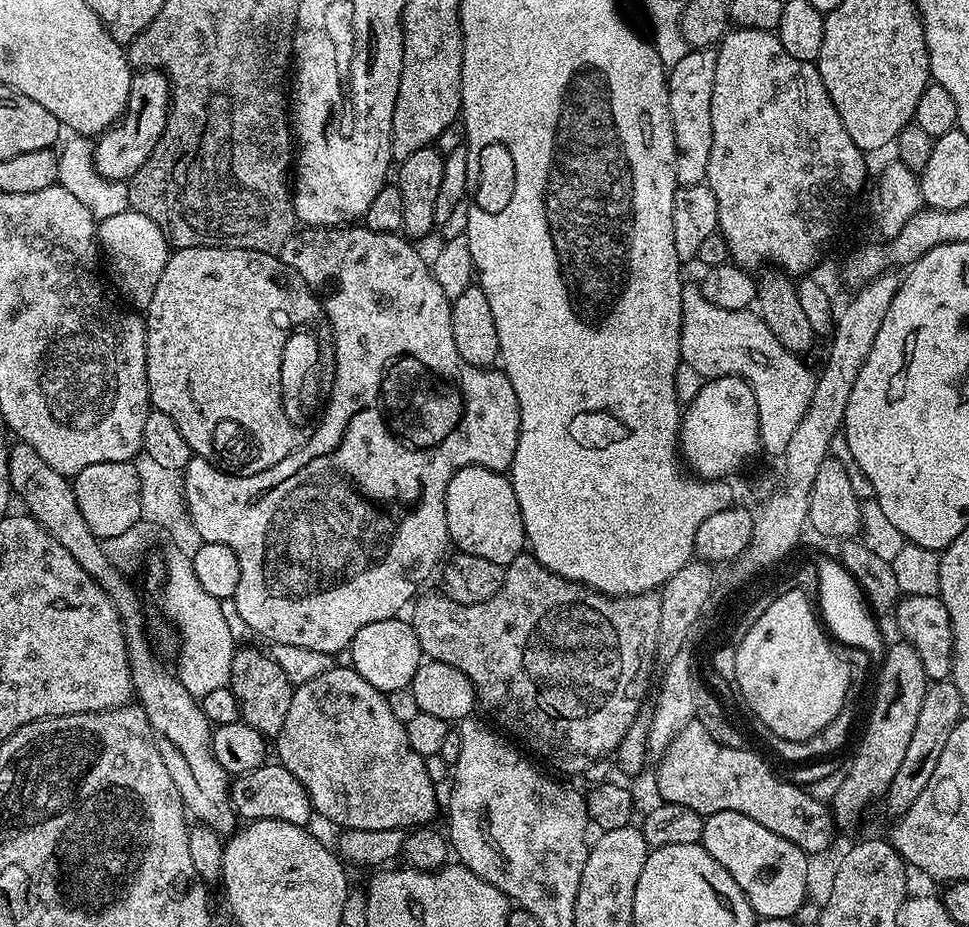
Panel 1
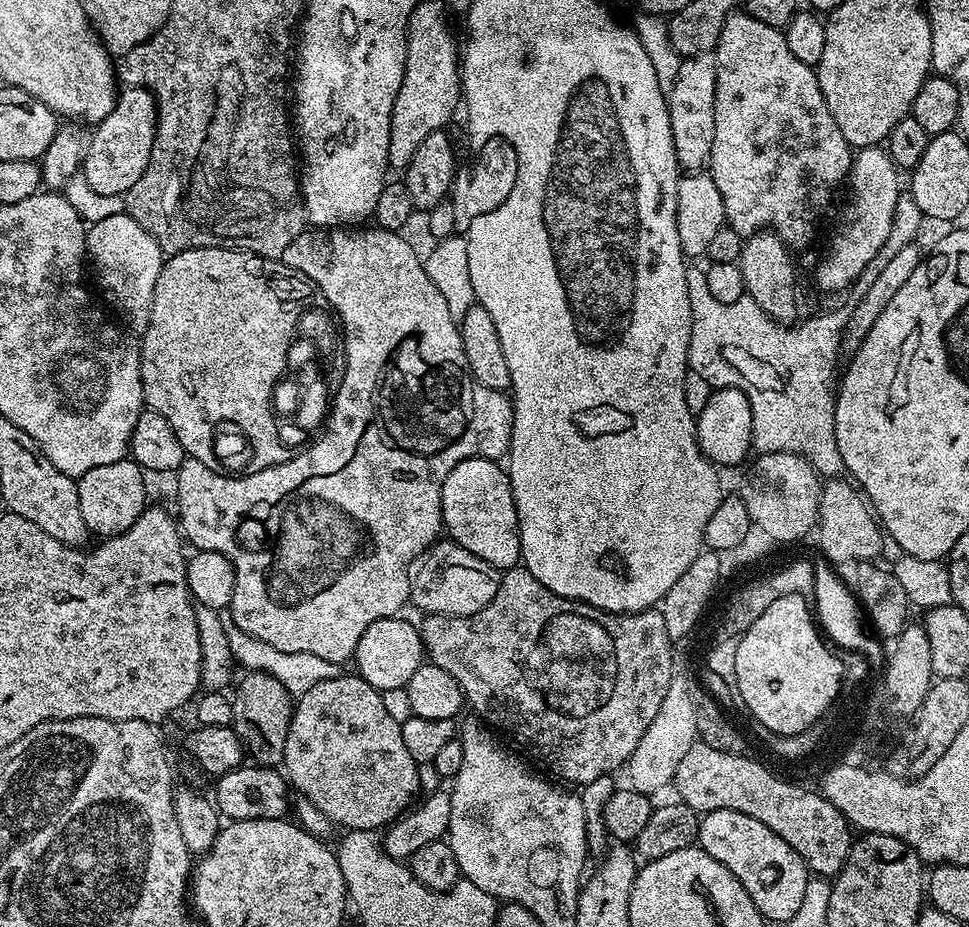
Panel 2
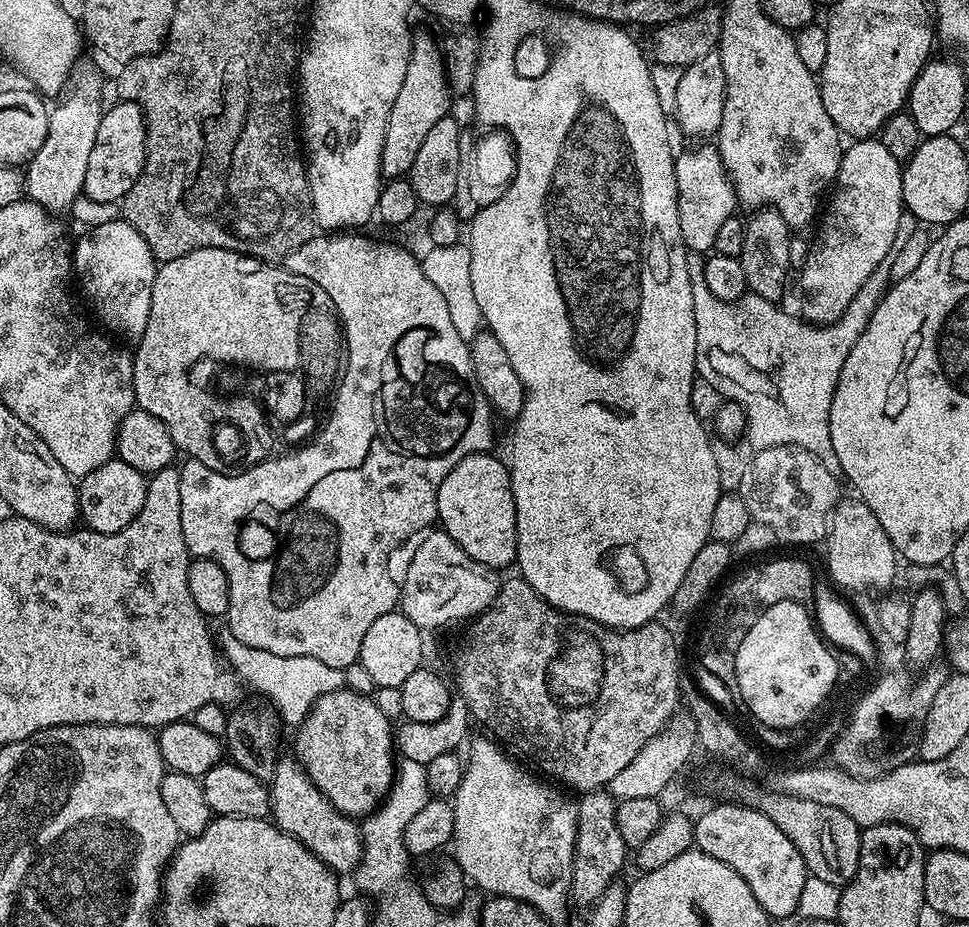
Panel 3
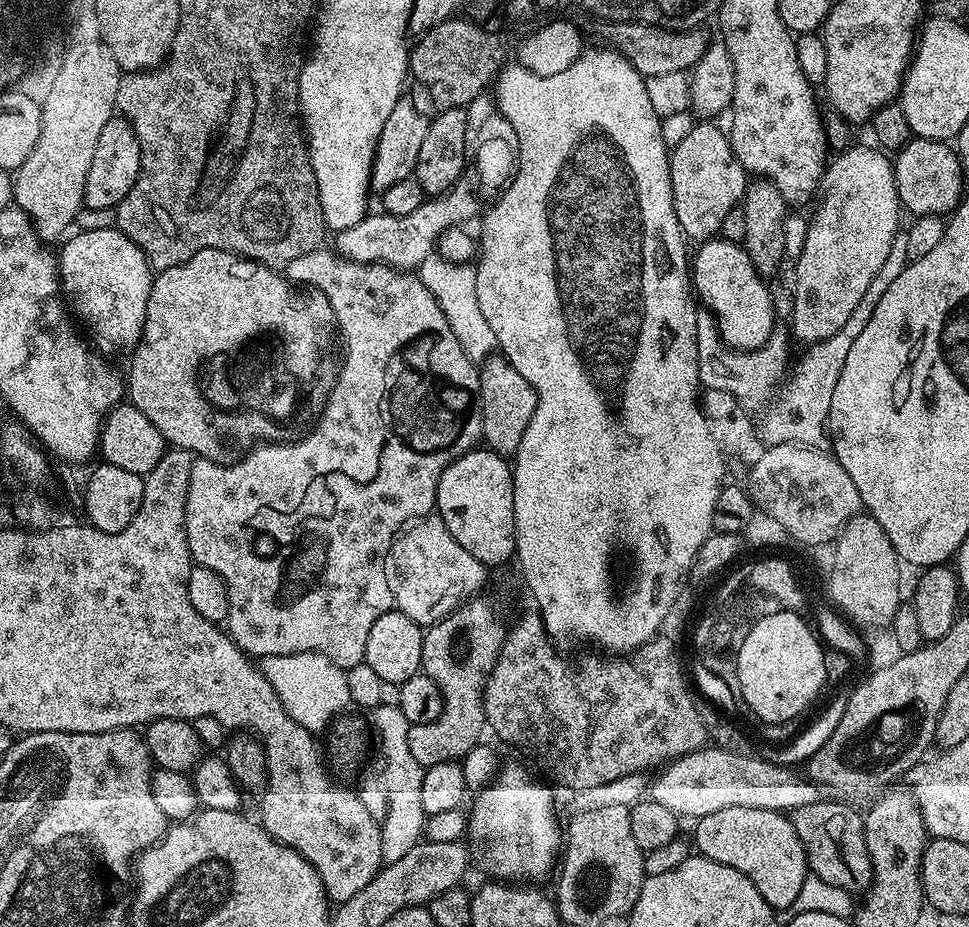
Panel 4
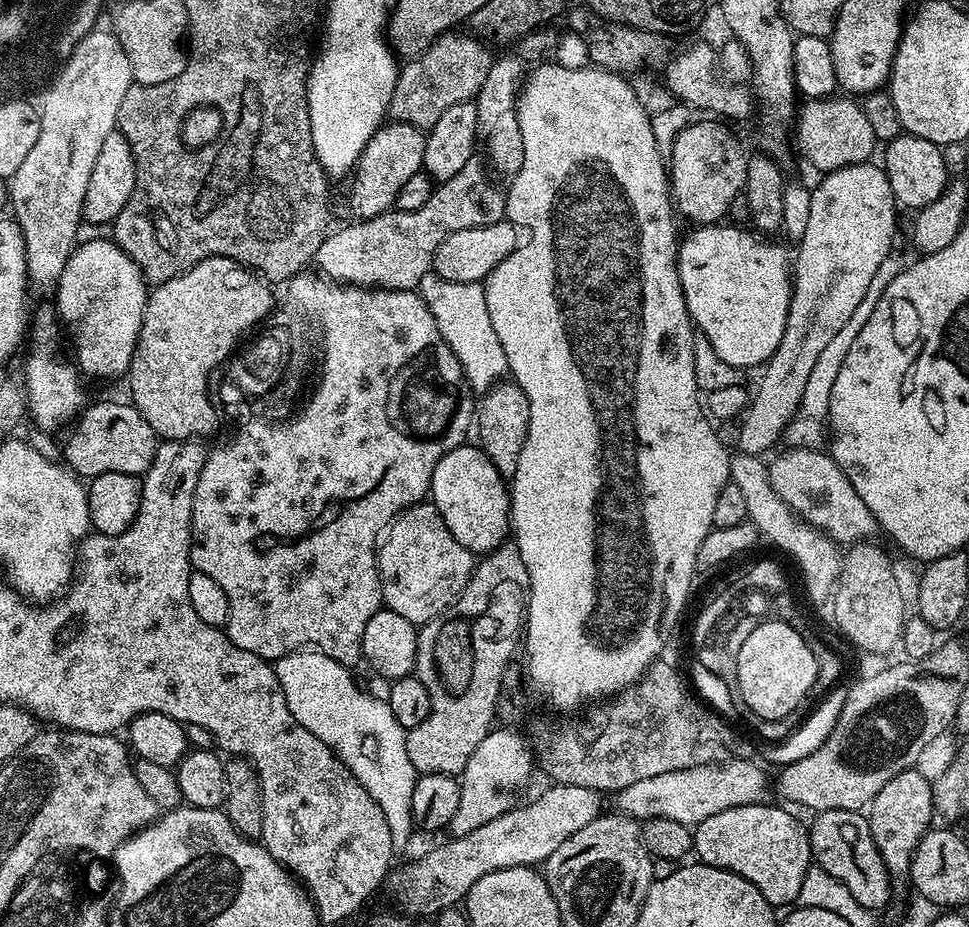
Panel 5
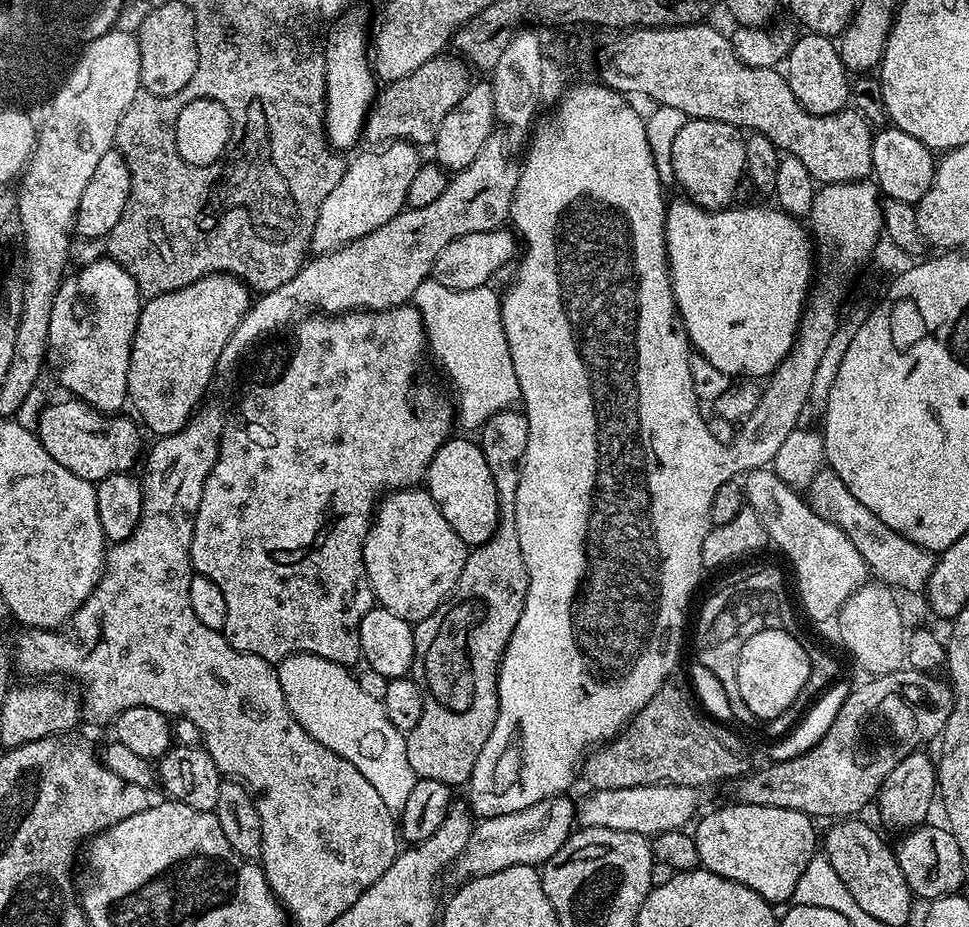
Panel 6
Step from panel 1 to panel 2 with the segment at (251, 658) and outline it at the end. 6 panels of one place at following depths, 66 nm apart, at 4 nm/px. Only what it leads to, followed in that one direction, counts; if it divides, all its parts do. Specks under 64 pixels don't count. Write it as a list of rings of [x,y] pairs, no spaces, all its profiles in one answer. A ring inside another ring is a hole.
[[[248,672],[232,693],[232,723],[238,738],[244,744],[244,751],[250,757],[253,765],[262,768],[276,768],[283,765],[286,750],[286,730],[290,730],[290,718],[294,707],[294,698],[290,692],[272,675],[265,672]]]

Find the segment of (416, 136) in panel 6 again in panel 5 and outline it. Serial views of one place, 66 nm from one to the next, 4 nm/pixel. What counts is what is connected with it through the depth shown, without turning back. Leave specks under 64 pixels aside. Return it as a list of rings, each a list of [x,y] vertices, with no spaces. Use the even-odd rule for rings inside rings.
[[[460,30],[445,32],[426,51],[401,65],[391,96],[389,117],[397,123],[410,124],[421,130],[432,128],[443,111],[475,99],[490,72],[494,59],[490,52],[483,41],[469,33],[462,34]]]

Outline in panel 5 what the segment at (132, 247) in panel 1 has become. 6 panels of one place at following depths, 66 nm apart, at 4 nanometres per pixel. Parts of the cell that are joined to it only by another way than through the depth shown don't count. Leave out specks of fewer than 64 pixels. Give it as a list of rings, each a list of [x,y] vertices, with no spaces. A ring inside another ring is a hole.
[[[111,238],[88,240],[73,248],[60,279],[54,289],[58,320],[68,327],[72,335],[72,344],[76,347],[75,363],[85,377],[97,376],[100,380],[112,380],[115,376],[123,377],[132,365],[132,355],[142,330],[142,318],[148,301],[149,285],[140,273],[140,267],[116,245]]]

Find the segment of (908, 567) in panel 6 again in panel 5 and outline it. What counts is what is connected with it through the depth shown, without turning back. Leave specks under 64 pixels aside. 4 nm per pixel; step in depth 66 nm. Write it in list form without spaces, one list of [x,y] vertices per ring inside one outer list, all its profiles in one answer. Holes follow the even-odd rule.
[[[785,449],[769,463],[769,480],[776,494],[807,524],[842,546],[865,543],[879,535],[877,519],[854,490],[853,483],[833,457],[819,449]]]

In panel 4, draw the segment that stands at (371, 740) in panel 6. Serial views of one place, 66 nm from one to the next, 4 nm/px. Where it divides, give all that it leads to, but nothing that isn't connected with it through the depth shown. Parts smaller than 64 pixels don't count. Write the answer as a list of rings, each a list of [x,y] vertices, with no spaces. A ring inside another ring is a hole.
[[[317,652],[265,656],[258,667],[266,682],[270,682],[274,694],[278,694],[278,702],[282,702],[286,714],[290,714],[298,726],[310,733],[320,734],[324,727],[327,729],[337,719],[335,716],[352,700],[349,673]],[[380,704],[377,709],[372,716],[372,728],[376,731],[377,742],[380,743],[380,761],[377,762],[376,768],[369,770],[368,776],[361,778],[358,791],[366,810],[370,810],[370,814],[380,825],[382,858],[385,862],[391,862],[402,858],[402,854],[408,852],[414,843],[413,838],[421,835],[426,823],[422,810],[424,769],[410,754],[410,742],[408,741],[410,726],[400,707]]]

